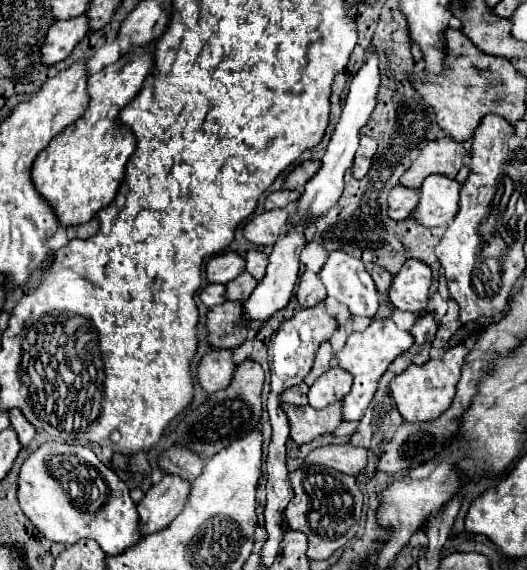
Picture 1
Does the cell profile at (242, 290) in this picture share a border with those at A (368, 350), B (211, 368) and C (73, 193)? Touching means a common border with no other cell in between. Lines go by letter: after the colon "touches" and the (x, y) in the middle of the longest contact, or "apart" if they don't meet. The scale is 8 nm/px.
A: apart
B: apart
C: apart

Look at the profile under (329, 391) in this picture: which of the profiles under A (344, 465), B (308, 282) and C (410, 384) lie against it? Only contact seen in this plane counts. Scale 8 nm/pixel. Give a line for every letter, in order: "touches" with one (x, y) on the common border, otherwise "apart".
A: apart
B: apart
C: apart

